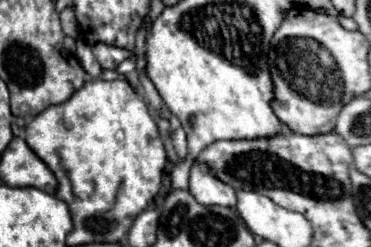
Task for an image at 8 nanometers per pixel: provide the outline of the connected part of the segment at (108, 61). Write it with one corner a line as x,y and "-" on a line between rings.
149,17
146,19
147,22
140,26
140,28
138,28
138,32
136,32
136,44
134,50
126,50
126,48
118,48
118,46
102,44
102,42
98,42
98,44
94,44
94,46
92,46
92,54
96,56
98,64
100,64
104,70
116,70
116,66
118,66
120,62
124,62
126,58
132,58
132,56
144,54
143,40
145,42
146,50
146,28
149,23

